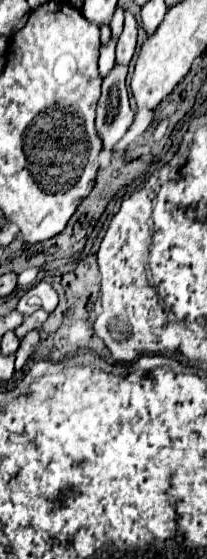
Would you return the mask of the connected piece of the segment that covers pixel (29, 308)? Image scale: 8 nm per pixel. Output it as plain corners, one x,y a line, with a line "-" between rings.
40,282
34,288
30,288
18,302
18,312
22,316
30,316
36,310
46,310
46,312
54,312
54,308
58,306
58,294
56,290
48,284
48,282

